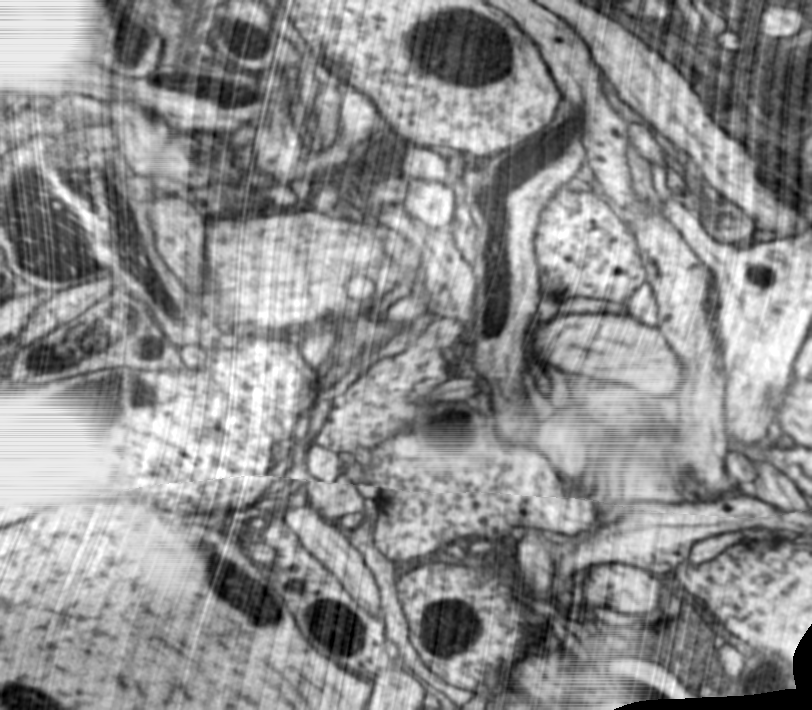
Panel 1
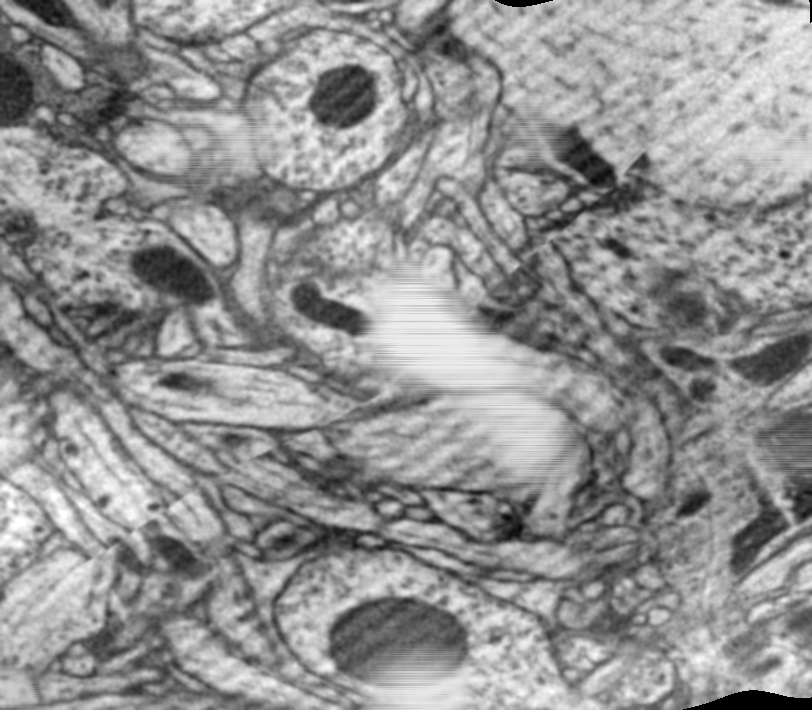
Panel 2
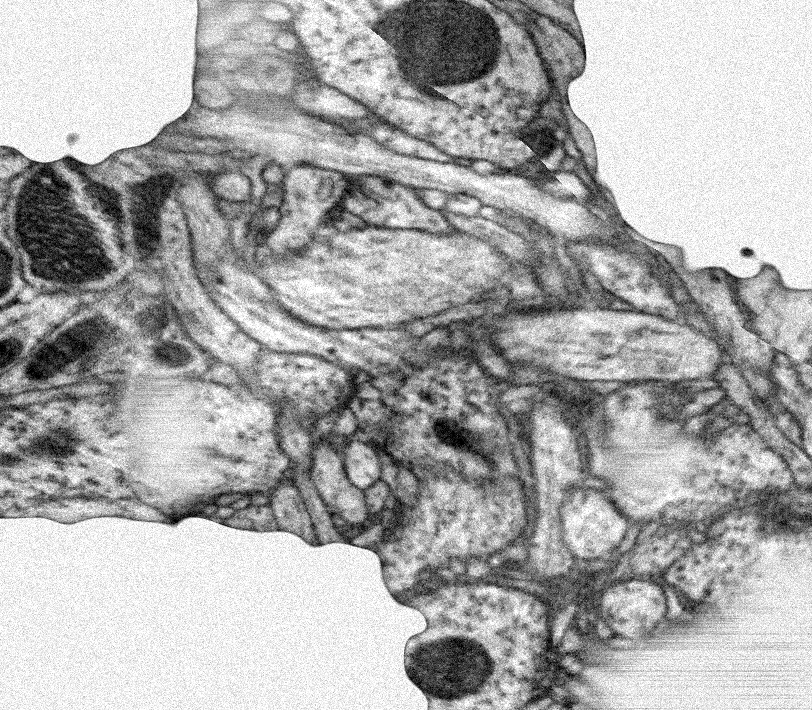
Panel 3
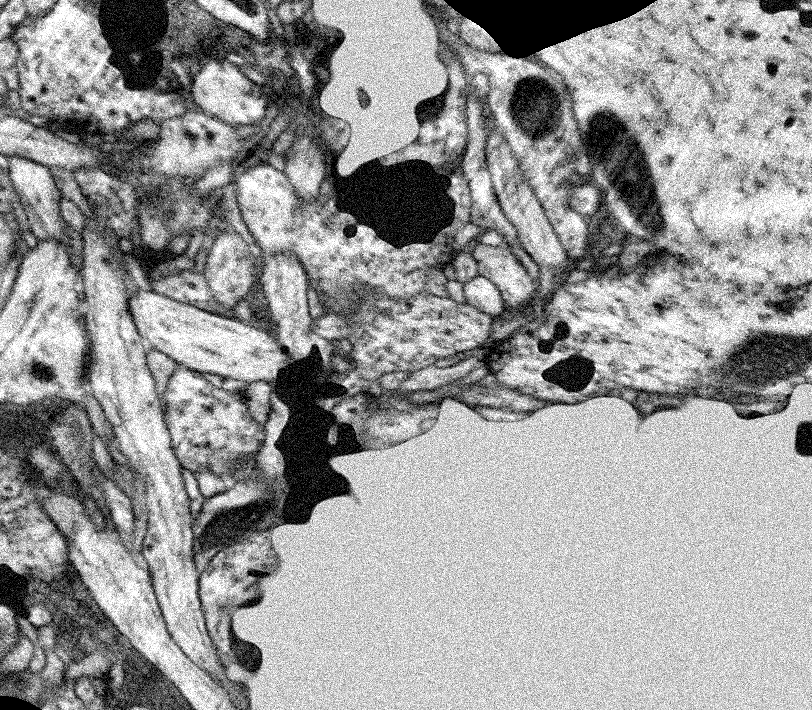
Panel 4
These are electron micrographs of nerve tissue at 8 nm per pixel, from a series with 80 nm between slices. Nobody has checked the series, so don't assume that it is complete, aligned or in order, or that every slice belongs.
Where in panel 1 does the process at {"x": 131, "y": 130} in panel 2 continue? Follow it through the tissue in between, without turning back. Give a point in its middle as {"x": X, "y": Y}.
{"x": 627, "y": 589}

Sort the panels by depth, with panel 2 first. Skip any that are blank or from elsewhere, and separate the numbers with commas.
2, 3, 4, 1

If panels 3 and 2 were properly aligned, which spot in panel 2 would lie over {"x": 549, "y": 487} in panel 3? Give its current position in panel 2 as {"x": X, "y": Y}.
{"x": 256, "y": 280}

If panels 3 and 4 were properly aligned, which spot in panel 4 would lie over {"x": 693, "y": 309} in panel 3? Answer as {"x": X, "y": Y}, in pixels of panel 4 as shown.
{"x": 150, "y": 363}

